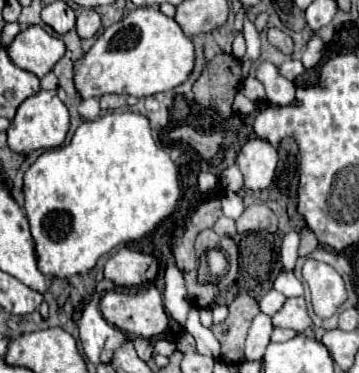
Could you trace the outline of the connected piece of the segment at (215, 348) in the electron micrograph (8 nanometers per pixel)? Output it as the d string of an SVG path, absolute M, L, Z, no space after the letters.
M191 309L189 319L185 323L185 329L195 337L195 343L197 343L197 351L199 353L219 353L219 341L213 337L213 333L207 327L203 327L199 323L197 309Z

